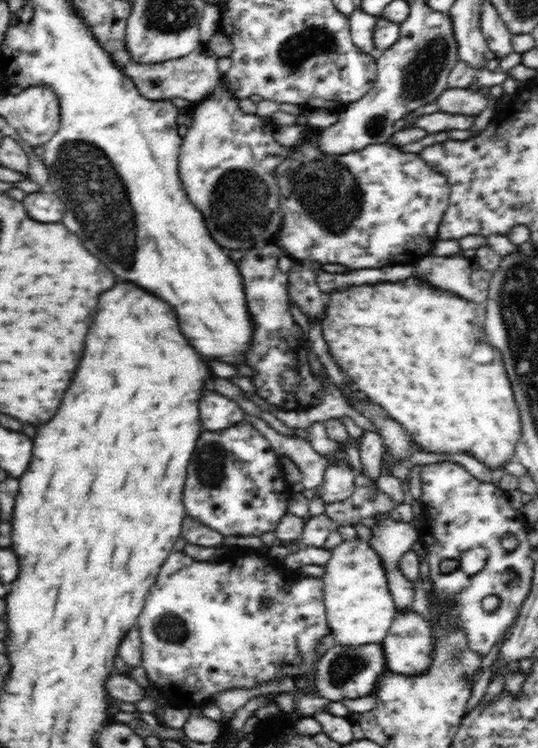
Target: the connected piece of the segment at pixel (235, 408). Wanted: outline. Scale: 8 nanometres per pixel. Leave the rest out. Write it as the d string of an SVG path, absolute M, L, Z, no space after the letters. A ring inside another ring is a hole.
M206 392L202 394L202 400L198 402L200 408L200 420L206 431L219 431L234 426L244 418L244 410L238 403L228 400L222 394Z

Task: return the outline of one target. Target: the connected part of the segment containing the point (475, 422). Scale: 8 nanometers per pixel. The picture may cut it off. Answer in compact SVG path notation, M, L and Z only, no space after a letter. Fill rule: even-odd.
M416 276L402 280L402 282L378 282L378 284L366 284L366 286L350 286L346 290L336 290L328 294L328 310L322 320L322 336L328 344L328 350L332 358L338 362L338 366L348 374L348 378L356 384L360 390L372 402L378 402L384 406L385 413L399 422L412 437L412 441L420 445L424 450L434 453L472 453L473 457L483 462L486 467L504 468L510 460L514 459L515 448L521 437L522 427L518 405L516 404L512 383L508 379L503 358L495 346L487 339L485 331L486 304L474 303L465 298L460 298L446 290L438 290L434 286L428 286L420 282Z

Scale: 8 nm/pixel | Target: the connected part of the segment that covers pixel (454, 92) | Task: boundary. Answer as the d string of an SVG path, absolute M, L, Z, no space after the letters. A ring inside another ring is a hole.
M448 88L436 99L440 112L477 116L488 104L480 89L476 92L465 88Z

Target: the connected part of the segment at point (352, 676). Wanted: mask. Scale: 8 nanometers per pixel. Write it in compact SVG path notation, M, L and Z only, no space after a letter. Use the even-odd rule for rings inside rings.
M336 644L327 650L317 662L315 679L312 685L317 690L317 696L331 700L331 702L341 701L343 698L354 700L374 694L376 682L386 670L388 668L381 644L362 644L358 646Z

